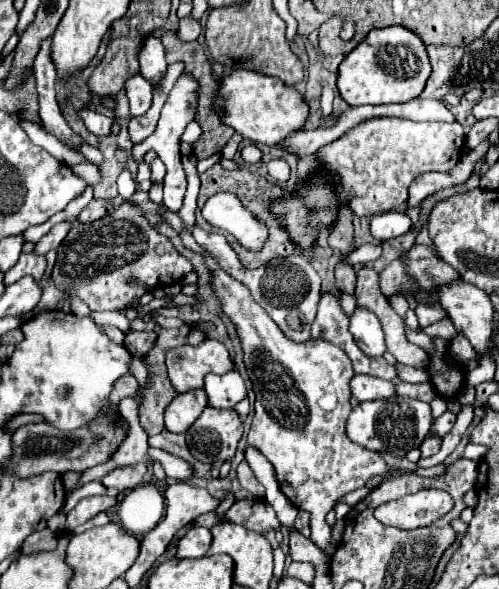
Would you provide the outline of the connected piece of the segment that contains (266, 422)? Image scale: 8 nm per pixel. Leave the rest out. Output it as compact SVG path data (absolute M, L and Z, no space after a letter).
M194 155L182 158L186 158L183 162L186 162L188 189L184 205L178 211L178 217L184 223L180 237L188 249L198 251L208 259L208 267L214 273L214 291L224 305L224 313L232 319L242 339L244 363L248 367L248 375L254 383L256 393L254 419L248 433L248 443L258 447L264 457L274 465L282 493L298 509L306 509L312 513L310 539L320 549L324 549L326 555L332 555L336 547L330 545L330 527L324 525L326 513L334 507L336 499L358 487L364 487L370 477L384 475L388 471L388 465L378 451L370 451L352 443L344 431L346 419L352 411L348 387L350 379L354 377L352 363L342 349L330 345L328 341L290 341L266 315L266 311L256 305L256 301L250 297L250 291L242 283L230 279L230 275L226 275L220 265L196 245L192 237L192 227L196 199L200 191L200 179L196 169L198 159Z

